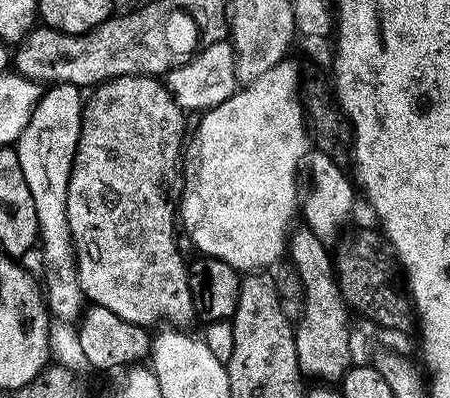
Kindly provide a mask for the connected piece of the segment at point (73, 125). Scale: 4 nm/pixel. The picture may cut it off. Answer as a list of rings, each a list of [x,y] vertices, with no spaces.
[[[74,84],[52,85],[34,106],[26,124],[23,140],[33,144],[33,148],[27,149],[21,156],[23,174],[27,178],[27,186],[31,186],[39,218],[39,252],[41,248],[41,264],[45,267],[43,299],[56,319],[58,316],[61,320],[73,321],[82,315],[83,297],[77,277],[77,257],[73,254],[73,239],[65,213],[65,197],[69,190],[69,169],[77,157],[82,119],[82,89]]]

